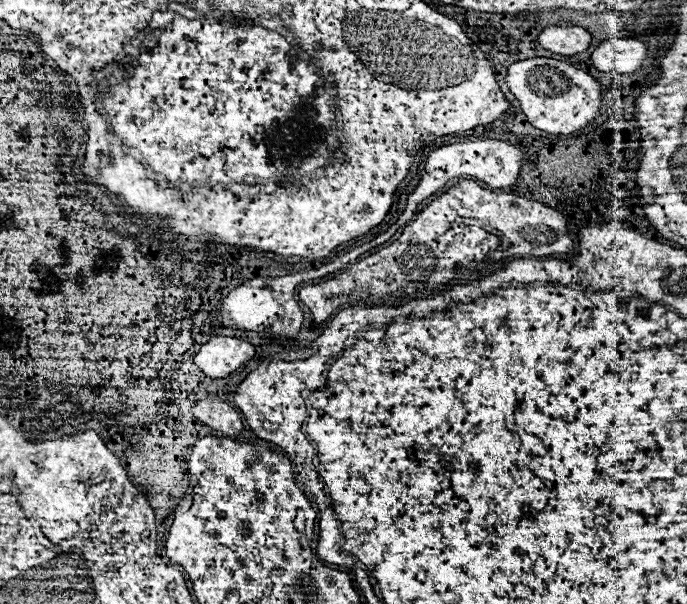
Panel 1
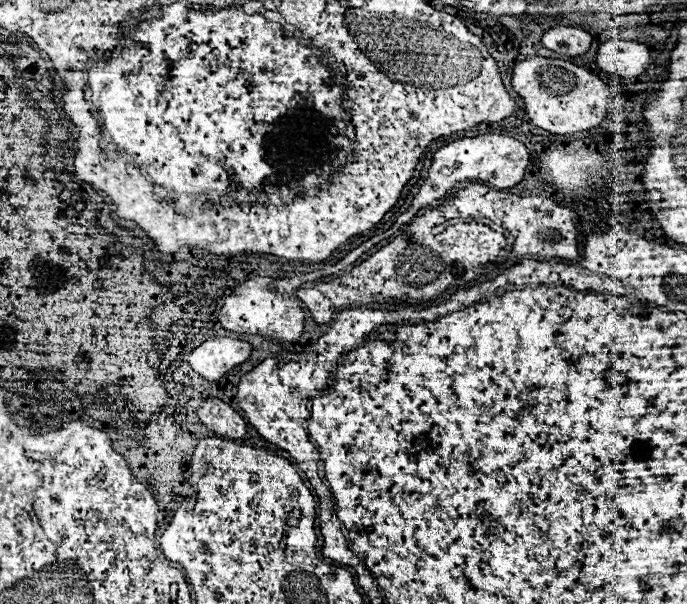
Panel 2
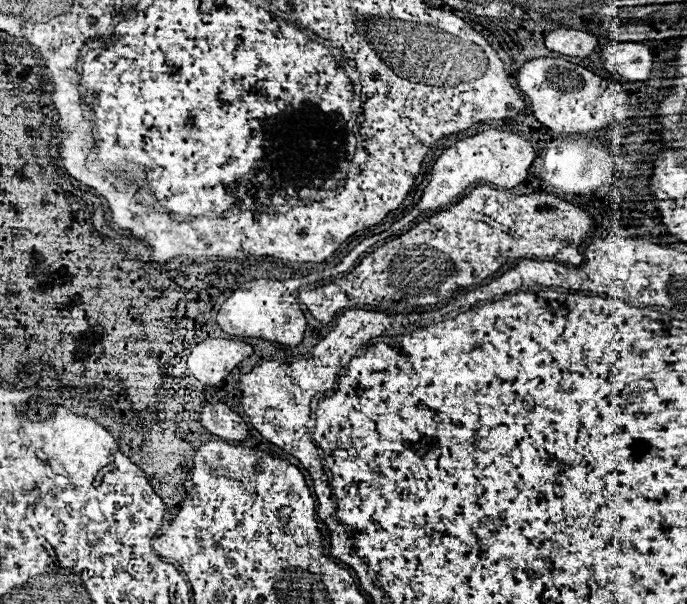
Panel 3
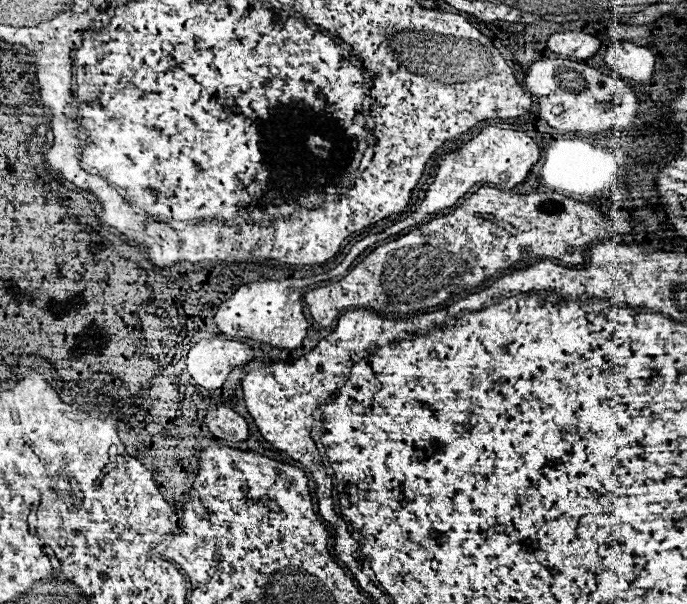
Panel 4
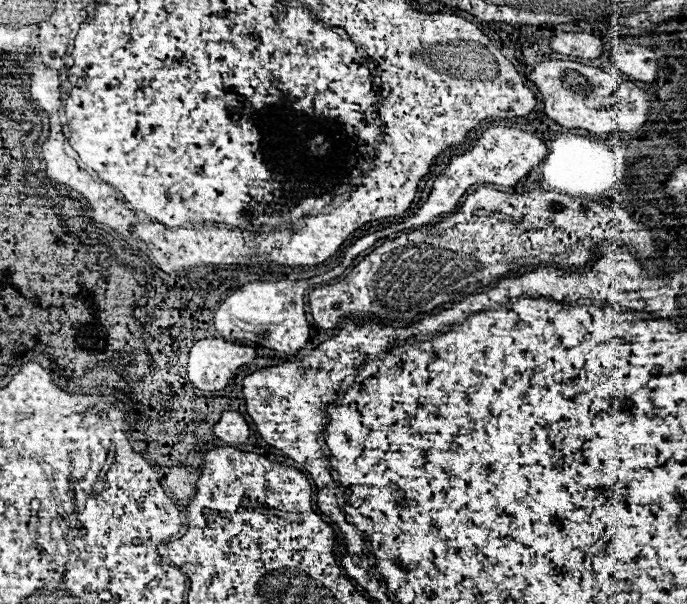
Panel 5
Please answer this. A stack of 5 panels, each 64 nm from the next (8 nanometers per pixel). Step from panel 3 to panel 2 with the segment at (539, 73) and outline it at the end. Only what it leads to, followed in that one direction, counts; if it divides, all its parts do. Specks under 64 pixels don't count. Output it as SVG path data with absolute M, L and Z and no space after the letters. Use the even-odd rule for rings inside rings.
M542 56L514 64L512 88L524 100L528 118L552 134L574 134L598 126L608 114L608 98L612 94L610 88L586 68Z

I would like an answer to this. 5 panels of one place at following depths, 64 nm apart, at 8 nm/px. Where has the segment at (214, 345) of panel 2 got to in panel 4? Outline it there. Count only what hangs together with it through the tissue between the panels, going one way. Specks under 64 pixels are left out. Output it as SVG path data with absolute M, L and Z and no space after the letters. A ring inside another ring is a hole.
M210 338L200 340L188 352L188 372L196 380L198 386L206 390L220 388L226 376L240 364L246 364L254 358L254 350L248 344L224 340L224 338Z

